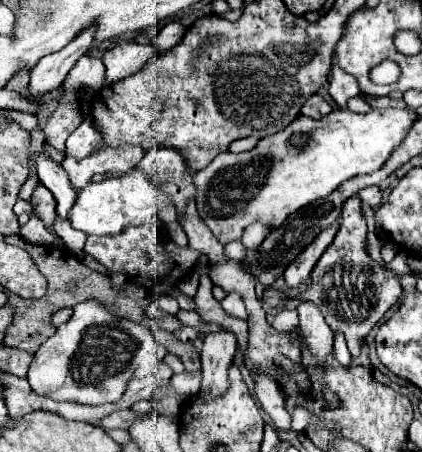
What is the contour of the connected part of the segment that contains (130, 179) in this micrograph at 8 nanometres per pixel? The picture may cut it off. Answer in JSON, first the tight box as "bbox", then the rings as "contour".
{"bbox":[70,168,172,234],"contour":[[[132,168],[126,174],[86,184],[86,188],[78,192],[78,200],[70,210],[70,224],[86,234],[120,234],[130,226],[154,222],[158,210],[166,206],[172,206],[172,198],[162,190],[162,186],[154,186],[140,168]]]}

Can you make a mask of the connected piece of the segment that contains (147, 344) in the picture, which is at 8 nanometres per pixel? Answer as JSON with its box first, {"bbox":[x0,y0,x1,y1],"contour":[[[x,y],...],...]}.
{"bbox":[28,300,158,406],"contour":[[[86,300],[76,304],[72,318],[60,324],[56,334],[36,350],[28,382],[34,392],[54,400],[90,406],[112,404],[122,400],[136,366],[156,346],[158,342],[150,326],[114,316],[100,300]]]}

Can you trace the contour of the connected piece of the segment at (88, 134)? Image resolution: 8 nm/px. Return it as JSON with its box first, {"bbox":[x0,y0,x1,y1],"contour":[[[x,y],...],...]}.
{"bbox":[66,118,102,158],"contour":[[[86,118],[66,140],[66,156],[84,158],[102,144],[102,134],[94,128],[94,122]]]}

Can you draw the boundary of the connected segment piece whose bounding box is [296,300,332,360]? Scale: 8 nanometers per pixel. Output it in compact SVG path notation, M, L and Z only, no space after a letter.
M300 302L296 306L298 314L300 314L300 326L302 332L306 332L306 340L310 340L310 348L314 350L314 356L318 356L318 360L322 360L322 356L330 354L332 350L332 330L326 324L320 308L314 302Z

